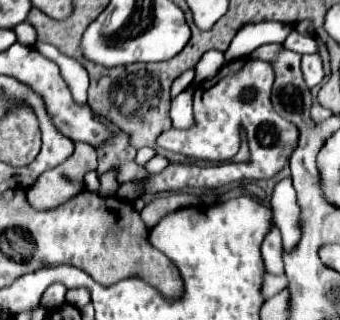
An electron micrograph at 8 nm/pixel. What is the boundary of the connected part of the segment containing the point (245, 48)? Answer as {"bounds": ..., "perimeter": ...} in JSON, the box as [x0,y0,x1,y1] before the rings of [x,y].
{"bounds":[225,21,293,61],"perimeter":[[[275,21],[247,24],[233,37],[229,49],[225,51],[225,57],[227,57],[227,61],[239,59],[239,57],[249,57],[253,53],[253,49],[257,49],[265,43],[283,43],[291,31],[293,31],[293,27],[275,23]]]}

